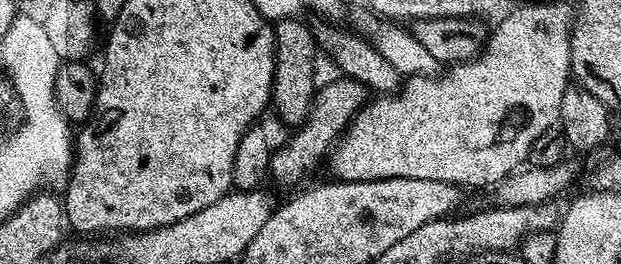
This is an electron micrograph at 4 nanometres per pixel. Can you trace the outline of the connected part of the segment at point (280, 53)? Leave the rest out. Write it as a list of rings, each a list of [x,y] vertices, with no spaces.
[[[299,18],[274,21],[275,69],[271,83],[271,104],[283,115],[290,126],[298,126],[307,119],[311,103],[317,91],[315,80],[315,52],[317,45],[312,25],[302,24]]]

